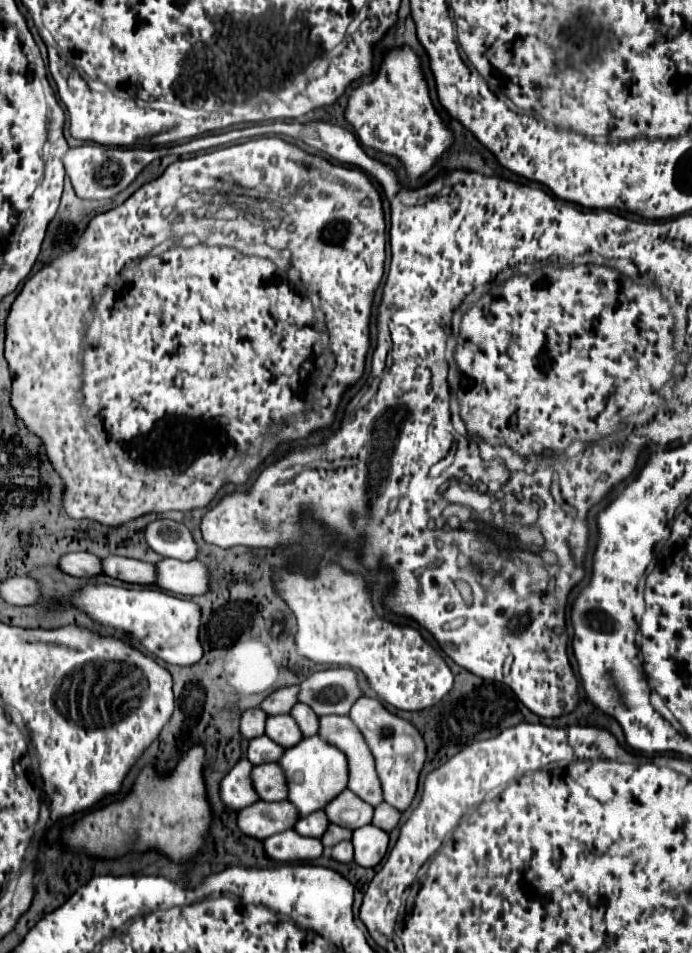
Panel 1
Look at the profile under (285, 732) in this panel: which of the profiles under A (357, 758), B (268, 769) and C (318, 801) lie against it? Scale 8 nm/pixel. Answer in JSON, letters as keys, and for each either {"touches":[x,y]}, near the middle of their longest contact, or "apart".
{"A":"apart","B":"apart","C":{"touches":[294,744]}}

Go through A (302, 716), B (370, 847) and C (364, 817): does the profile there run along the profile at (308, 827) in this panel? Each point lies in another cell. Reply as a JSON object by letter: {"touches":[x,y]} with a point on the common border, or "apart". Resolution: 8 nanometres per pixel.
{"A":"apart","B":"apart","C":{"touches":[327,816]}}

